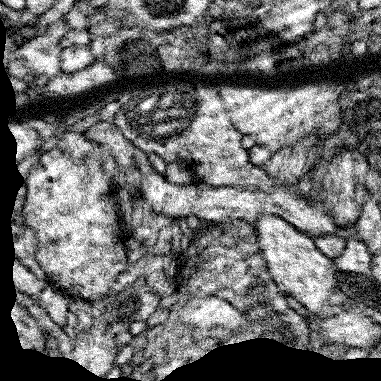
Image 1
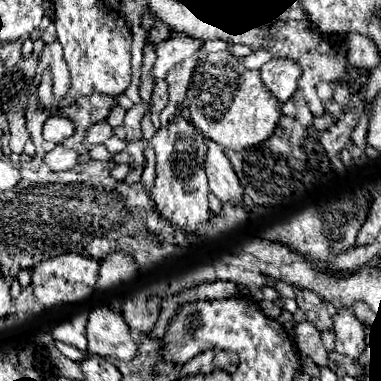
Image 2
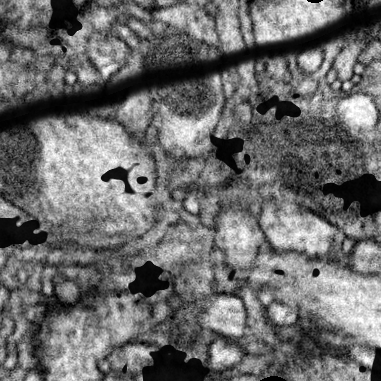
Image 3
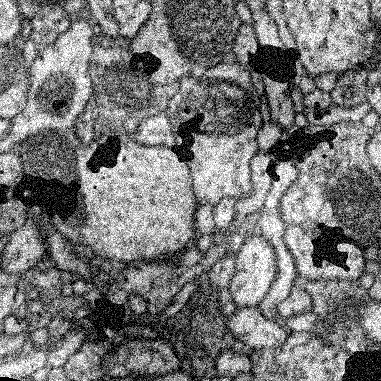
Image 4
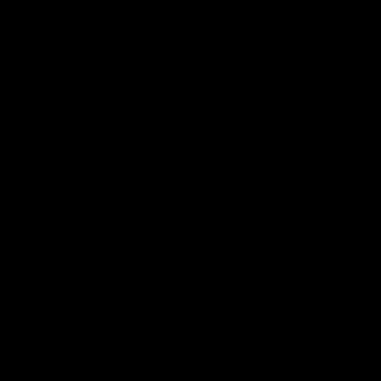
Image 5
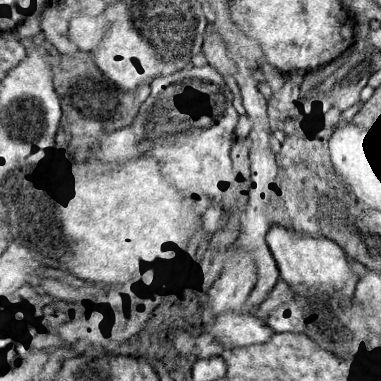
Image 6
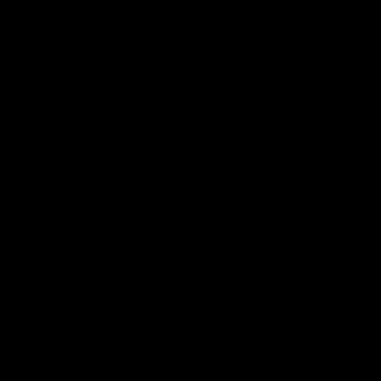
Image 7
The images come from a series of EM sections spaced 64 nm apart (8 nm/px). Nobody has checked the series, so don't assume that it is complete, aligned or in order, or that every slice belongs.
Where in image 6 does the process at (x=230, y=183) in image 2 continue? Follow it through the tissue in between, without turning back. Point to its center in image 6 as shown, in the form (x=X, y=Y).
(x=120, y=147)

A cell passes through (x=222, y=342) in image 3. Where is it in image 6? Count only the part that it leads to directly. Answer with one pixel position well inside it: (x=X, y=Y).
(x=207, y=371)

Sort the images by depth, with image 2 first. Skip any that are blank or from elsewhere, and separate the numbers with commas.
2, 3, 4, 6, 1

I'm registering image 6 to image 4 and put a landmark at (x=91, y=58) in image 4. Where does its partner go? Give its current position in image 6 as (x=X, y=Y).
(x=54, y=81)

